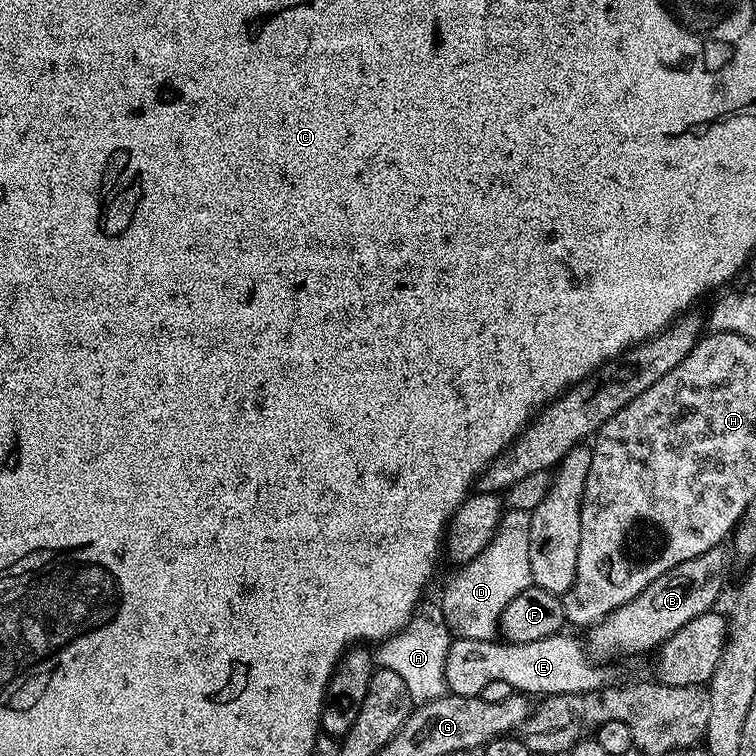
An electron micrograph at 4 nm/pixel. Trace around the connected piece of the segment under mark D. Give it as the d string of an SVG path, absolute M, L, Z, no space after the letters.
M509 509L500 521L495 538L488 544L486 550L478 558L474 558L463 565L452 580L447 584L440 605L451 633L463 640L491 640L498 632L500 616L506 606L522 592L533 585L529 564L529 532L530 515L526 511Z

